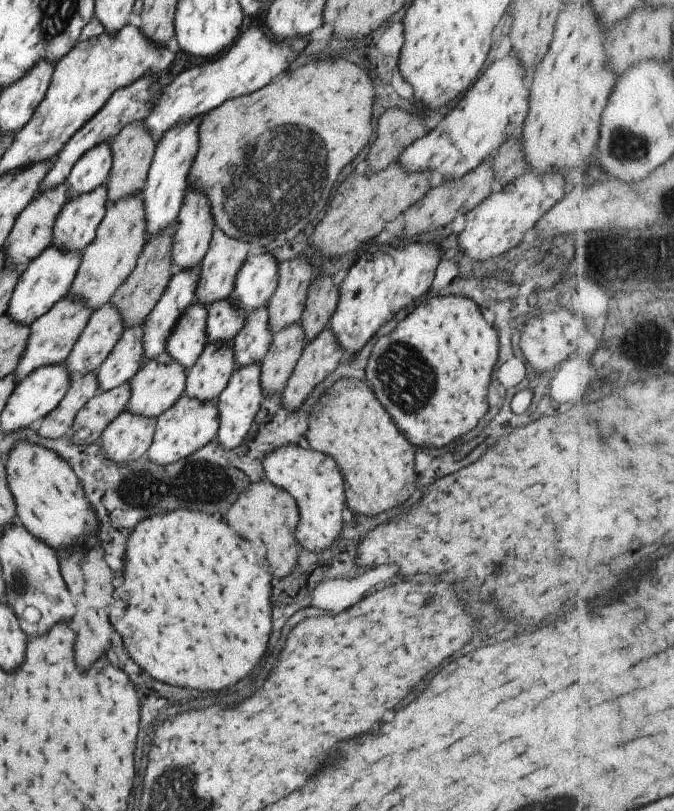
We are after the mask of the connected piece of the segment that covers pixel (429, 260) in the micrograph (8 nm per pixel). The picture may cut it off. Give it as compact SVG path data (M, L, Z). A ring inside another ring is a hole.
M414 240L397 247L385 243L371 244L371 248L354 261L339 286L339 298L327 324L336 336L344 357L351 357L397 311L427 292L441 258L437 245Z

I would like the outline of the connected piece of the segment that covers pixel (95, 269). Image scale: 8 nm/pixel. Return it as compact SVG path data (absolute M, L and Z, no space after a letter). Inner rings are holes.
M139 192L118 198L113 204L107 205L94 237L81 251L80 263L67 295L83 301L92 308L92 312L109 302L116 288L133 270L146 242L145 232L144 204Z

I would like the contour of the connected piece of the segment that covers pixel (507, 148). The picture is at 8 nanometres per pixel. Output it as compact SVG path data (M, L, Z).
M505 140L502 145L498 146L492 162L494 179L502 179L502 183L510 183L522 176L527 171L527 164L521 148L519 148L519 140Z

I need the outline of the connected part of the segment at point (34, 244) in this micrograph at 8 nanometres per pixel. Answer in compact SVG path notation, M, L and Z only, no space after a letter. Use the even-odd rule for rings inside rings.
M60 182L53 188L40 191L29 201L29 204L15 217L15 222L5 240L3 246L5 265L15 265L21 269L52 244L52 228L57 213L69 199L70 194L67 192L65 182Z

